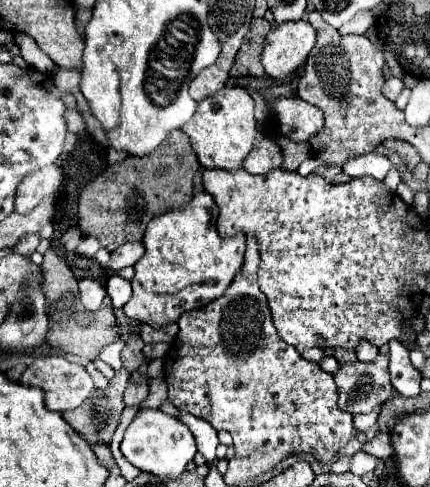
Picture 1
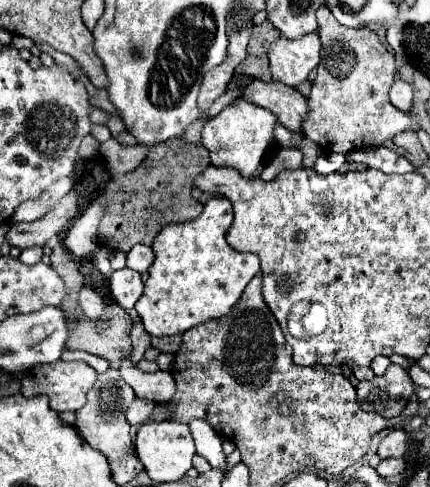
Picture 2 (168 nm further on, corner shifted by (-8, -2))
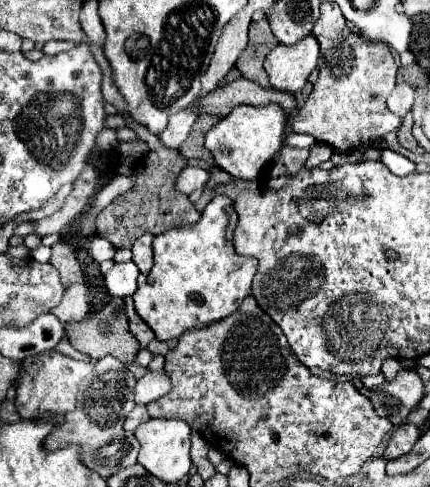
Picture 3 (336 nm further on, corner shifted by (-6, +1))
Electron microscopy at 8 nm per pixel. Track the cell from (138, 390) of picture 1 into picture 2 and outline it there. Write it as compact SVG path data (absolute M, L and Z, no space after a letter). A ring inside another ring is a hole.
M136 398L136 400L132 402L132 406L128 408L128 412L126 412L126 418L128 418L130 424L142 424L144 420L150 418L152 408L154 408L152 402L148 402L148 400L144 400L144 398Z

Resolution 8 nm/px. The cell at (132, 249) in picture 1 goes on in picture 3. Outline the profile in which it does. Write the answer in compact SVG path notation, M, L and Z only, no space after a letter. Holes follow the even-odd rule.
M144 233L136 239L136 243L132 247L132 253L134 253L132 261L138 265L140 273L144 273L144 275L152 269L152 239L154 239L154 235Z

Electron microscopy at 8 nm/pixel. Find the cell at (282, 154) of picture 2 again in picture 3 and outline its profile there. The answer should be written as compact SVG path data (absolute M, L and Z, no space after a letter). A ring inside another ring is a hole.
M284 147L280 155L276 157L276 163L270 171L270 189L282 189L290 183L290 179L304 167L310 151L308 149L298 149L298 147Z

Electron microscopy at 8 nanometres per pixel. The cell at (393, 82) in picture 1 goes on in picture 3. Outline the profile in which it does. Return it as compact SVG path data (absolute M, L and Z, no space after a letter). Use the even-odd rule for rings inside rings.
M398 83L388 97L388 109L396 113L400 119L404 119L406 113L412 109L412 103L414 103L414 87L410 87L408 83Z

